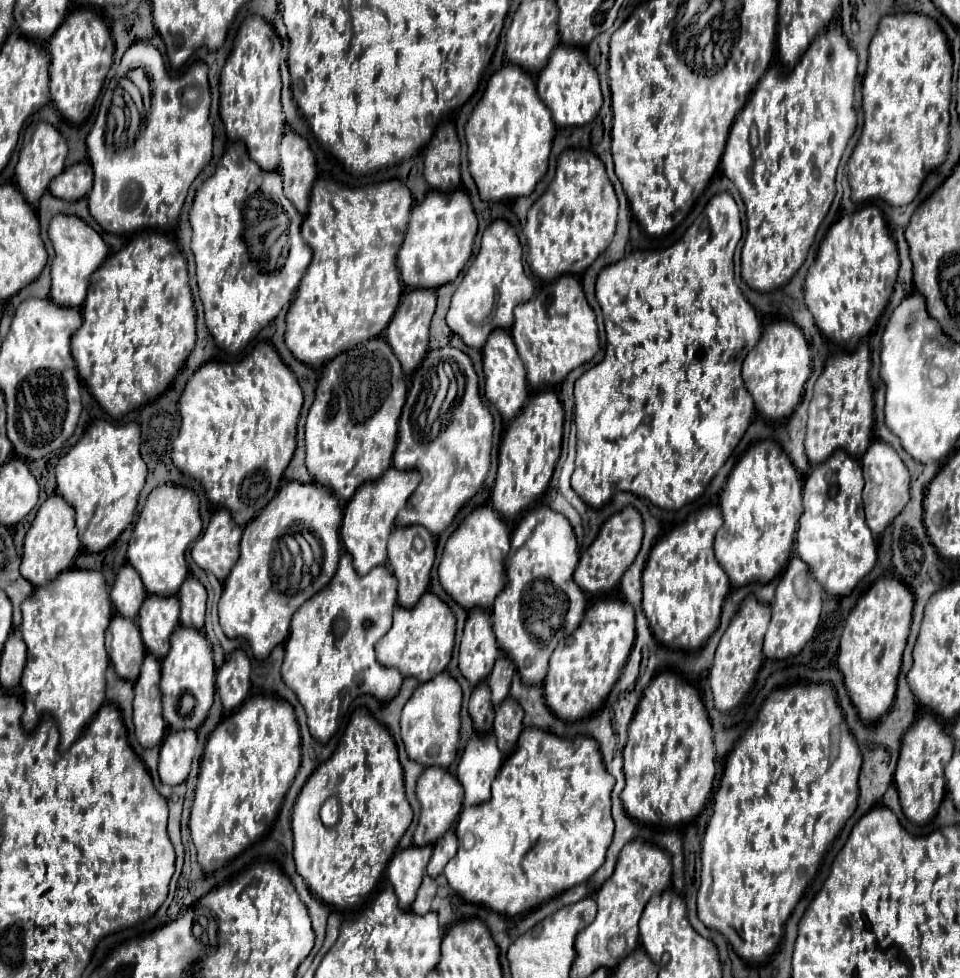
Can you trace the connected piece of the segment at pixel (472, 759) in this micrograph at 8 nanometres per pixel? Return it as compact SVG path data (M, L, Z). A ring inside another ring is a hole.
M487 733L485 737L481 735L473 735L461 755L461 761L459 761L459 767L457 767L457 779L461 781L463 789L465 789L465 805L479 805L481 801L489 801L489 793L491 793L491 783L499 771L503 763L503 755L501 751L497 749L497 743L495 743L495 737L493 733Z

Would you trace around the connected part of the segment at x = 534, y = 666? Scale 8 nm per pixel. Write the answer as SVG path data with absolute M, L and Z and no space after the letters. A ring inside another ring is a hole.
M547 505L535 507L525 513L525 517L519 521L511 537L511 551L507 555L509 585L497 595L491 617L493 617L493 633L497 637L499 649L503 649L505 653L509 653L509 657L513 657L513 663L517 665L521 681L525 681L527 685L543 683L553 649L561 639L565 639L577 629L577 625L585 615L587 597L573 581L573 569L577 561L579 561L577 541L569 521L561 513L555 513Z

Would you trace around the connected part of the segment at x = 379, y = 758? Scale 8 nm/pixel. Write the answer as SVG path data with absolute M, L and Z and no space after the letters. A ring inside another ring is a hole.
M359 709L351 717L337 751L331 755L331 759L327 759L323 765L319 765L313 771L313 775L305 783L293 807L293 837L295 837L293 857L295 857L297 873L307 881L311 893L327 905L335 905L337 909L347 909L365 903L375 891L381 875L387 869L387 863L391 861L411 821L413 821L413 809L405 795L405 781L397 757L397 747L389 731L377 719L373 719L365 709ZM333 795L339 799L339 821L327 827L321 821L319 809Z

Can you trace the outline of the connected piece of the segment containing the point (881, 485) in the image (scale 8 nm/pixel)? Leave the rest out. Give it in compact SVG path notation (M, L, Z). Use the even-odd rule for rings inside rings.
M873 441L867 453L861 457L865 489L863 489L863 511L867 517L867 525L873 535L881 537L889 525L893 525L895 517L901 515L901 509L909 501L909 471L905 469L901 457L895 449L883 441Z

